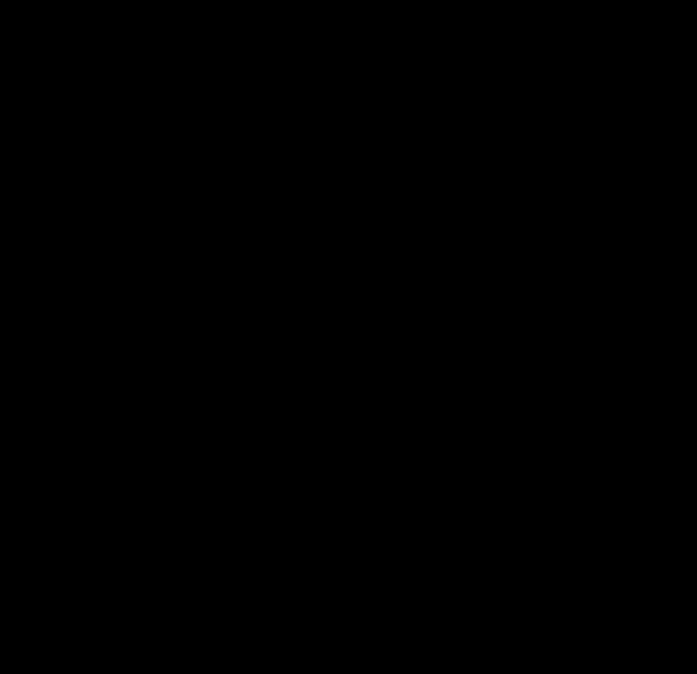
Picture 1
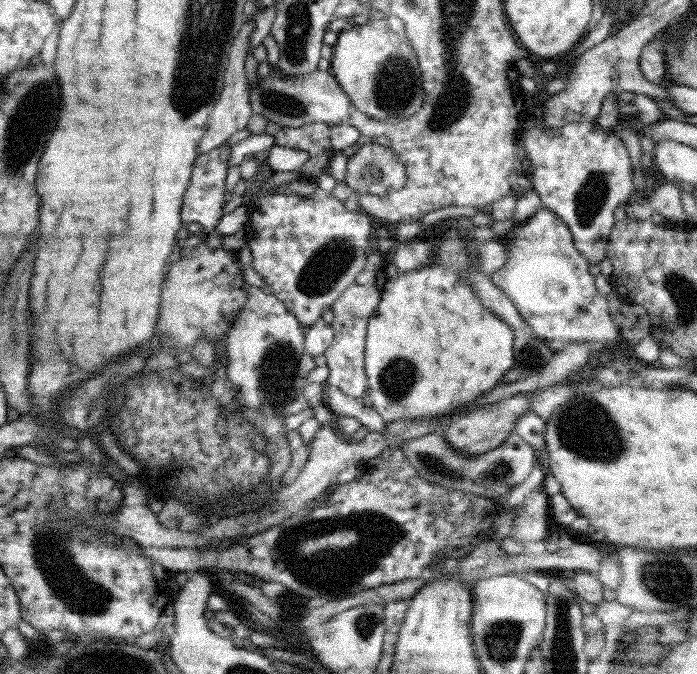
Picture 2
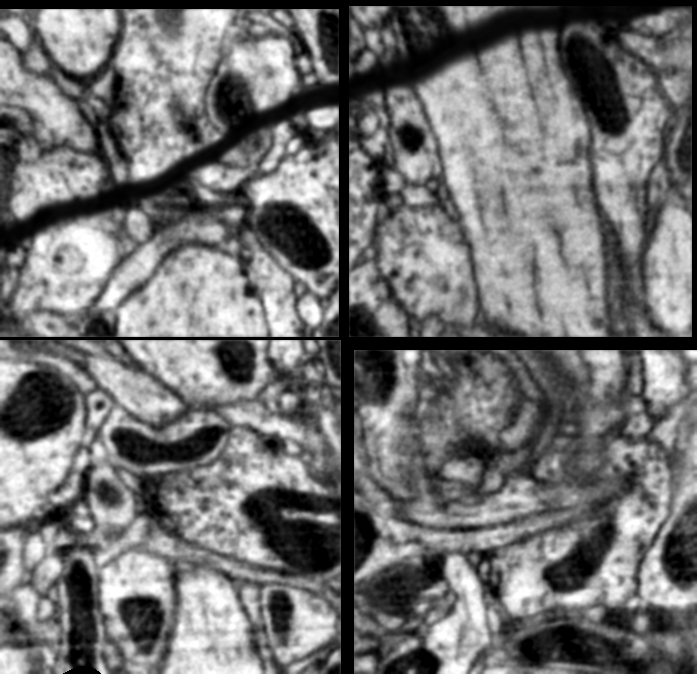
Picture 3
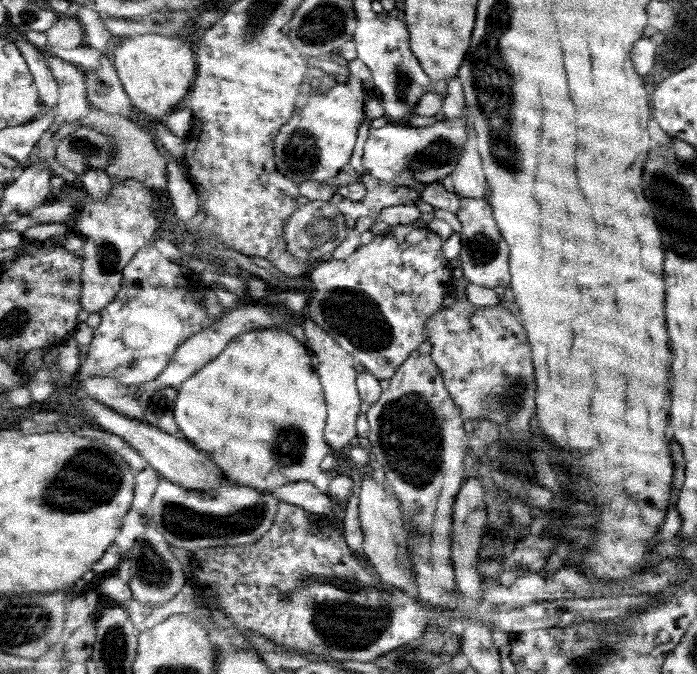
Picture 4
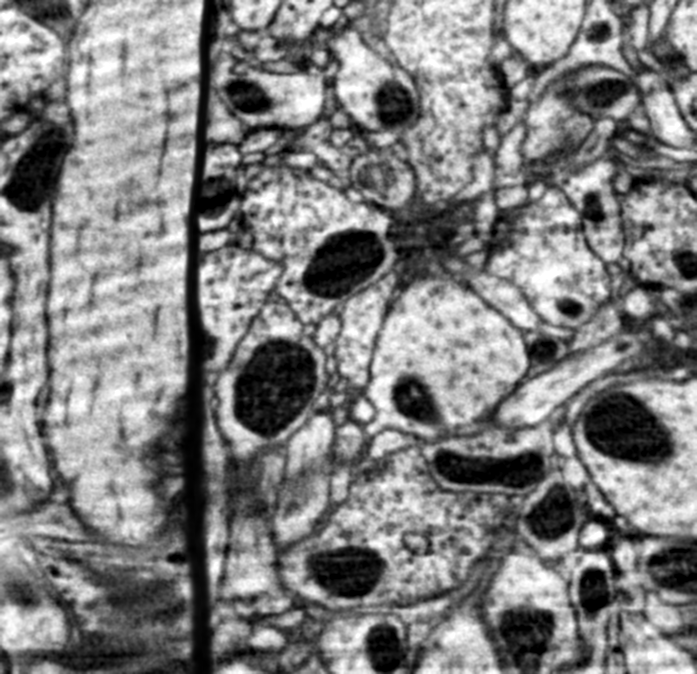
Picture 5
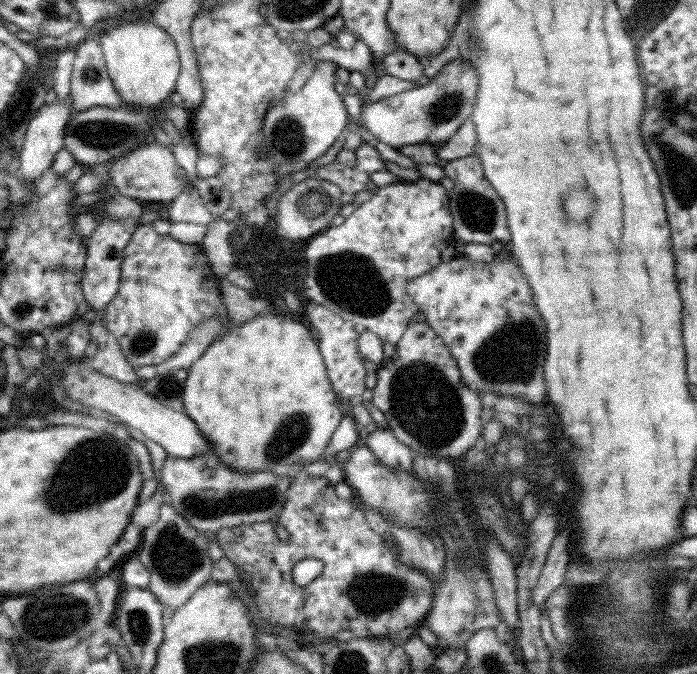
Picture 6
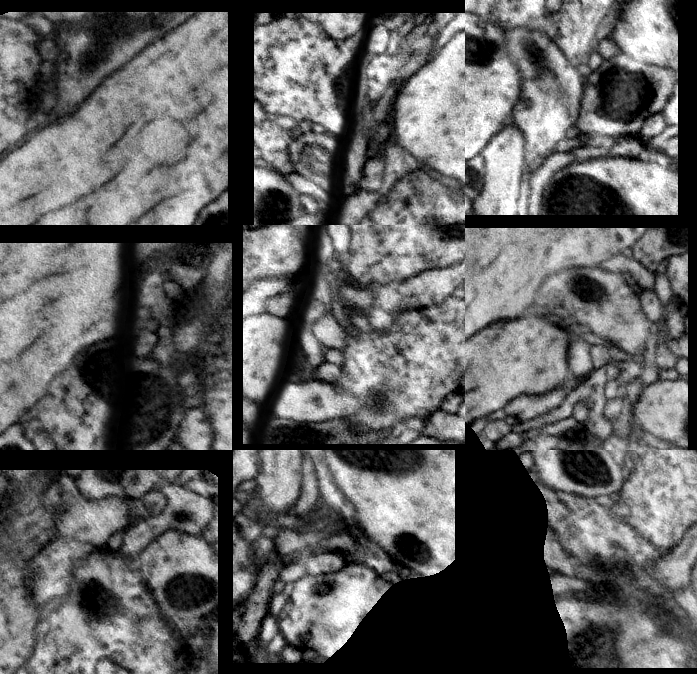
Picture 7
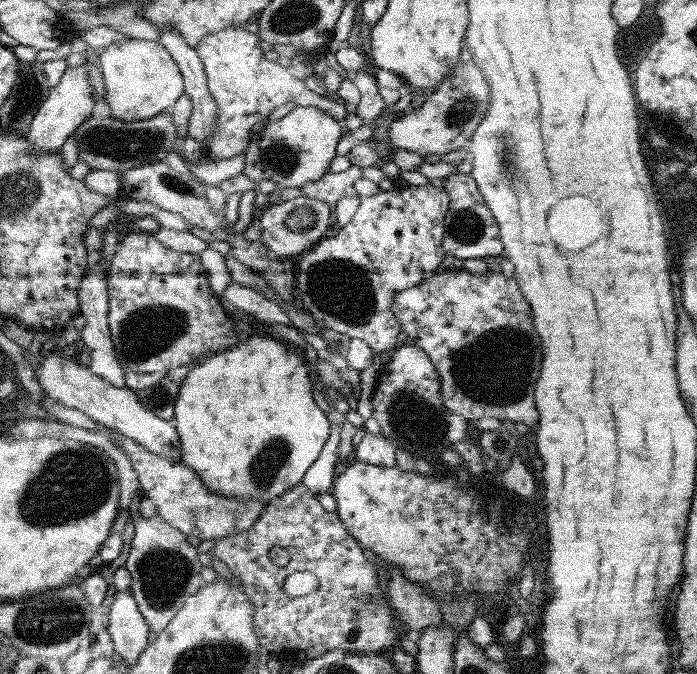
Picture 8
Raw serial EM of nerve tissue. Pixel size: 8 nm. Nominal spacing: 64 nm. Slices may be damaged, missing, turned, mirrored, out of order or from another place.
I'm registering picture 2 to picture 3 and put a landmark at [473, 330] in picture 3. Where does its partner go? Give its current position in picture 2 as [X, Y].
[160, 365]

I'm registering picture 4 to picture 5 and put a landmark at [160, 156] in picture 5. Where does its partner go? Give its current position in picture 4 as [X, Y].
[561, 208]

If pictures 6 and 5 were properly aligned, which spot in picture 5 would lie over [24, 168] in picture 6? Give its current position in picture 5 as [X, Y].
[673, 121]

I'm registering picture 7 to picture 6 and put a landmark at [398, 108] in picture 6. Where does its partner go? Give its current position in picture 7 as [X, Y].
[618, 338]

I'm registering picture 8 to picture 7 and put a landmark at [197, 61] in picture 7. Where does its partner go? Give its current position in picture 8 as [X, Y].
[629, 288]

